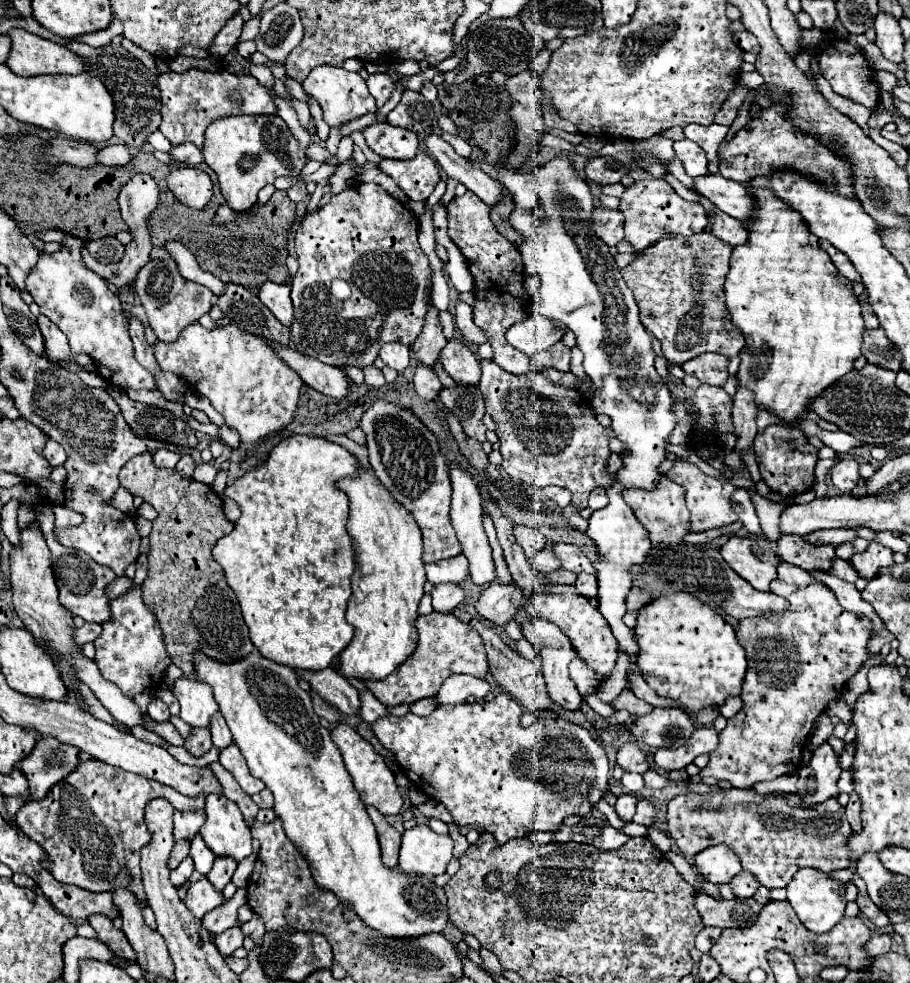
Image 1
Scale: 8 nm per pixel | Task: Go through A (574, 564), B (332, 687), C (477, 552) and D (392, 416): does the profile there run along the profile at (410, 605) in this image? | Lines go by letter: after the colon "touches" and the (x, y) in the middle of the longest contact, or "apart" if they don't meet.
A: apart
B: touches (342, 674)
C: apart
D: touches (405, 508)

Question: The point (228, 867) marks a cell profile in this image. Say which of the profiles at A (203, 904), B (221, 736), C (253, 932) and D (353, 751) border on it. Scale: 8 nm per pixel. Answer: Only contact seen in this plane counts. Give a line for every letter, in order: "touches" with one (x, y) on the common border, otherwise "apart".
A: touches (212, 884)
B: apart
C: apart
D: apart

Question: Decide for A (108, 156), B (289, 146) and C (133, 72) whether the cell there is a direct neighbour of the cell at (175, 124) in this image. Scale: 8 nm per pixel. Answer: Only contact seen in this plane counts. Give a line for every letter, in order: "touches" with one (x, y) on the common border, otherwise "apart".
A: apart
B: touches (230, 116)
C: touches (159, 101)

